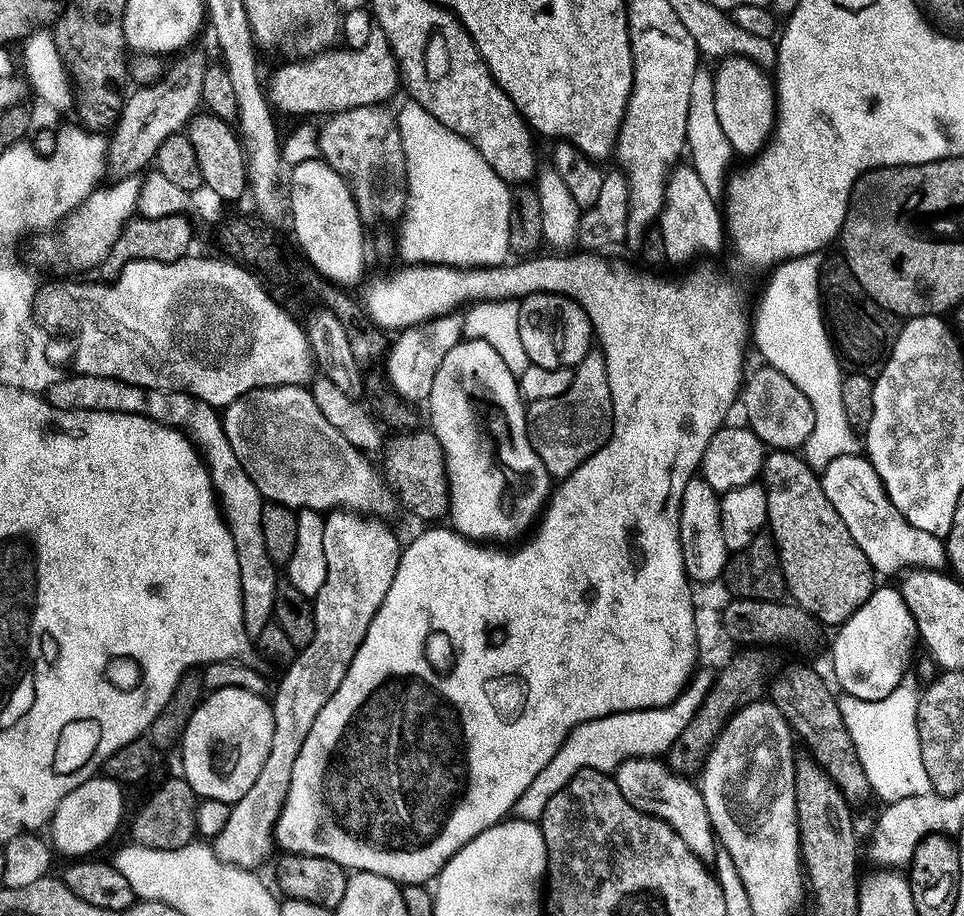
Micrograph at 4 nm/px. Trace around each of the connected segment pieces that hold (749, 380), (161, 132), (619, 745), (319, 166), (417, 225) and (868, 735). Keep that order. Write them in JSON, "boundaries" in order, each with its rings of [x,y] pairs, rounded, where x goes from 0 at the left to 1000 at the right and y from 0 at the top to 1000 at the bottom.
{"boundaries":[[[[796,400],[787,401],[781,406],[779,403],[770,419],[770,441],[772,437],[775,466],[779,467],[782,475],[798,490],[833,490],[846,460],[836,430],[832,430],[832,426],[828,426],[828,421],[824,421],[824,417],[820,417],[820,413],[811,408],[811,404]]],[[[207,57],[193,60],[188,60],[188,66],[175,79],[173,75],[165,87],[160,87],[152,94],[142,95],[142,100],[130,108],[129,119],[124,122],[124,130],[121,131],[115,145],[117,148],[114,148],[112,156],[110,179],[115,191],[117,188],[117,193],[148,189],[161,176],[164,159],[168,159],[172,151],[184,147],[209,117],[210,81],[214,73],[214,64],[212,66]]],[[[725,726],[719,733],[713,750],[697,769],[685,773],[668,773],[666,776],[638,777],[599,793],[585,808],[575,828],[535,873],[534,890],[541,895],[557,896],[563,890],[570,872],[603,842],[633,845],[649,830],[690,824],[727,773],[728,766],[732,764],[743,745],[745,735],[743,727]]],[[[335,174],[315,176],[312,179],[302,180],[303,193],[297,197],[297,219],[301,228],[301,245],[307,252],[307,262],[315,274],[318,286],[332,299],[337,307],[349,312],[365,310],[378,297],[378,252],[380,246],[373,239],[369,222],[365,215],[361,200],[349,189],[342,180],[337,179]]],[[[420,111],[410,123],[417,151],[423,219],[414,241],[413,275],[424,289],[467,293],[508,293],[528,283],[529,234],[532,211],[512,186],[471,142],[463,142],[450,124]]],[[[941,749],[928,751],[914,764],[891,764],[872,759],[870,769],[873,787],[878,790],[889,831],[898,843],[906,866],[917,876],[924,876],[945,868],[959,868],[965,864],[961,836],[956,836],[956,819],[950,787],[951,757]]]]}

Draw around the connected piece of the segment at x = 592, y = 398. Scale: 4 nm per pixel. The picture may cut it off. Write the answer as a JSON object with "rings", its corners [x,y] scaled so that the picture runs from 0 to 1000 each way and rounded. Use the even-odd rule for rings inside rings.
{"rings":[[[612,382],[606,388],[606,394],[596,398],[593,416],[587,430],[579,434],[562,434],[547,442],[548,481],[552,484],[554,496],[568,514],[570,521],[584,522],[591,519],[608,500],[612,500],[631,481],[635,475],[635,436],[633,421],[620,419],[620,393],[627,393],[627,385]]]}

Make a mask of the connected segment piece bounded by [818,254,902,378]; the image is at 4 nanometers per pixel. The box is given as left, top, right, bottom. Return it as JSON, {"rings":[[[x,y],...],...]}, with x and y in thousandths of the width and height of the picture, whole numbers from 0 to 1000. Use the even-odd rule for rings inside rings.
{"rings":[[[866,278],[852,287],[849,302],[849,336],[855,347],[855,359],[859,361],[859,372],[867,383],[867,392],[870,393],[872,403],[908,413],[925,390],[927,373],[932,373],[936,354],[924,341],[901,325],[894,312],[890,312],[890,303],[886,303],[874,278]]]}

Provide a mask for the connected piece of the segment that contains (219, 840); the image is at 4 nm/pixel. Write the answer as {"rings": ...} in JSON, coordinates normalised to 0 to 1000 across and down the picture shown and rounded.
{"rings":[[[345,557],[339,560],[334,579],[334,600],[338,600],[338,635],[334,635],[334,644],[326,652],[326,697],[316,707],[308,711],[302,725],[294,730],[295,739],[286,751],[286,761],[281,761],[282,783],[284,784],[284,806],[280,823],[276,823],[276,832],[259,862],[250,873],[240,879],[234,902],[219,918],[219,925],[226,938],[243,947],[266,950],[284,927],[284,909],[286,894],[295,883],[295,873],[299,869],[301,849],[305,841],[305,832],[309,828],[309,819],[313,819],[313,810],[317,810],[317,801],[322,801],[322,793],[326,793],[326,784],[330,784],[330,775],[338,771],[338,766],[355,749],[355,740],[359,740],[359,731],[363,731],[363,723],[376,701],[380,697],[380,688],[388,675],[388,670],[396,662],[400,653],[400,644],[405,644],[405,635],[409,635],[409,627],[413,622],[413,614],[417,602],[416,591],[411,591],[409,582],[390,566],[377,568],[377,562],[365,557]]]}

